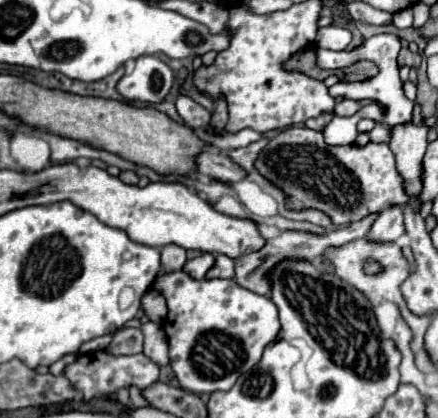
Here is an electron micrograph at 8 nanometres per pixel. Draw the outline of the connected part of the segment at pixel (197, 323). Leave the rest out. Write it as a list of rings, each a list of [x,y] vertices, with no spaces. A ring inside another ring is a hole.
[[[178,269],[178,271],[172,271],[172,273],[164,273],[164,271],[158,273],[158,277],[152,283],[152,289],[162,293],[166,297],[166,305],[168,305],[168,315],[166,315],[162,327],[164,327],[164,333],[168,337],[168,345],[170,345],[170,367],[172,367],[180,387],[186,389],[186,391],[192,391],[192,393],[228,391],[242,373],[246,373],[254,363],[260,361],[264,347],[268,343],[272,343],[276,339],[278,331],[280,331],[278,309],[270,301],[270,297],[256,295],[256,293],[240,287],[234,279],[198,279],[198,281],[194,281],[194,277],[190,277],[186,271]],[[212,331],[220,331],[220,333],[234,337],[242,345],[242,351],[246,353],[246,361],[242,361],[242,365],[234,373],[228,373],[226,377],[216,377],[216,379],[214,377],[202,377],[202,371],[194,369],[194,361],[190,361],[190,353],[194,351],[198,337],[202,337],[202,333],[212,333]]]

